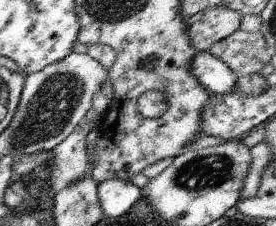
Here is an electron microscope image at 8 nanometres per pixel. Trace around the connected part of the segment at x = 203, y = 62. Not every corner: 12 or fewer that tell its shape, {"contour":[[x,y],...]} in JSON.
{"contour":[[210,52],[189,72],[210,94],[232,92],[238,76]]}

